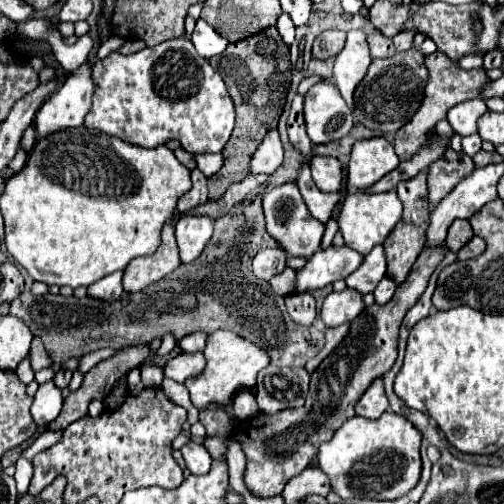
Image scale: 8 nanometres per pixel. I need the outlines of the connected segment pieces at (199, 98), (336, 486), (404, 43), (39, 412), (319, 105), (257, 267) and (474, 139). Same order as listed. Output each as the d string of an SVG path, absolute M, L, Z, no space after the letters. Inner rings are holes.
M188 38L166 40L154 48L144 48L136 54L122 56L110 54L94 64L96 92L92 110L88 112L84 126L98 128L112 136L120 136L126 142L134 142L142 148L156 148L168 140L180 140L188 152L220 152L230 140L234 128L234 104L226 90L224 80L212 70L206 58L198 56Z
M384 412L380 418L370 420L364 416L348 418L334 436L320 446L318 452L318 466L324 474L328 474L332 490L342 498L372 498L372 500L396 500L408 494L420 480L420 442L422 434L416 426L402 414Z
M402 32L402 34L396 34L392 40L394 40L394 46L396 46L396 52L402 52L406 48L412 46L412 36L414 32Z
M54 380L40 384L34 402L32 402L32 418L38 426L46 426L52 422L62 410L62 390L54 384Z
M326 80L312 86L304 96L306 132L314 144L344 138L352 128L352 110L338 88Z
M278 246L278 248L264 248L254 256L254 264L252 270L258 278L262 280L270 280L274 274L282 272L286 266L286 252Z
M478 134L464 136L464 138L462 138L462 150L472 158L472 156L480 150L480 142L482 142L482 138L480 138Z

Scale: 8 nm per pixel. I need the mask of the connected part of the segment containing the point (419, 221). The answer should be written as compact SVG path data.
M420 172L418 176L400 182L396 192L398 192L400 202L404 204L404 212L402 212L400 222L388 234L388 238L384 242L384 250L386 250L386 260L388 260L388 274L400 284L408 276L412 264L416 262L416 258L418 258L418 254L422 250L424 234L426 234L428 212L430 212L428 210L428 200L426 200L426 172Z

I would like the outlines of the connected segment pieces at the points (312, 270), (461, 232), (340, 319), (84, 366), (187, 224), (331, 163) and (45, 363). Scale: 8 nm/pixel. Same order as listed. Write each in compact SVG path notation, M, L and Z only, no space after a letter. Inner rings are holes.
M348 246L342 248L326 248L318 250L312 258L308 258L306 266L296 272L294 288L296 292L312 292L324 288L340 278L352 274L362 262L362 256Z
M454 220L448 228L446 248L450 248L452 252L458 252L458 248L462 248L462 244L466 244L472 236L474 236L474 232L472 232L468 220Z
M346 288L342 292L330 292L322 304L322 320L326 326L340 326L354 320L364 310L362 294Z
M104 348L104 350L96 350L96 352L90 352L90 354L86 354L82 360L80 360L80 370L82 372L88 372L92 366L96 366L100 360L104 360L104 358L110 358L112 354L114 354L116 350L114 348Z
M180 216L176 222L176 242L182 262L198 258L212 236L214 220L210 216Z
M314 156L312 162L312 180L322 192L338 192L342 186L342 166L336 158Z
M38 338L32 340L32 348L30 348L30 364L32 364L32 370L34 370L34 372L52 366L52 364L50 364L48 352L44 350L44 344L42 344L42 340L38 340Z

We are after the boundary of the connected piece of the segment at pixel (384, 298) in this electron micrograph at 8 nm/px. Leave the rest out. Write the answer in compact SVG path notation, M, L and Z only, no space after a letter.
M384 276L384 278L380 280L380 284L376 286L376 290L374 290L376 302L378 302L378 304L386 304L386 302L392 298L394 290L396 290L396 282L394 282L390 276Z

